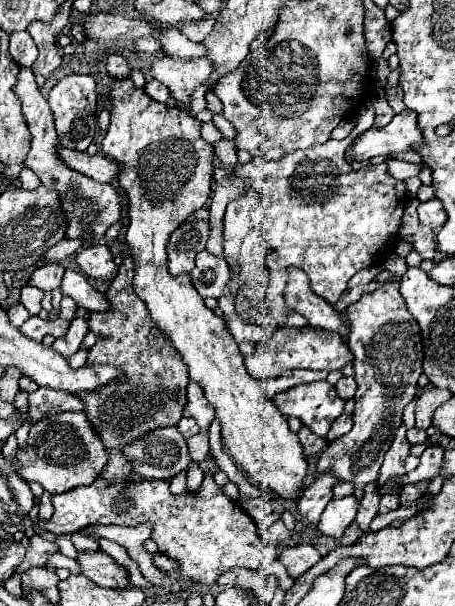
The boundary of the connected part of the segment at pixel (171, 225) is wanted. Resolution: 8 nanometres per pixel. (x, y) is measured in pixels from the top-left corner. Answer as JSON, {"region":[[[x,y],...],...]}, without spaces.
{"region":[[[113,79],[109,87],[109,97],[111,97],[111,109],[109,109],[111,125],[101,143],[101,149],[105,157],[123,165],[119,175],[119,187],[123,187],[129,197],[129,227],[127,227],[125,241],[131,247],[131,257],[137,263],[135,283],[133,283],[135,291],[147,303],[157,327],[161,327],[165,335],[169,335],[171,343],[181,353],[183,361],[189,367],[189,377],[201,383],[201,387],[205,389],[205,397],[209,399],[209,403],[213,403],[217,411],[217,419],[221,421],[221,437],[227,453],[235,459],[237,465],[243,467],[243,471],[255,483],[275,491],[283,499],[297,501],[299,493],[303,491],[309,467],[303,457],[297,435],[287,425],[287,417],[281,415],[277,407],[271,403],[271,399],[263,395],[261,381],[249,375],[249,371],[243,365],[245,357],[241,355],[237,341],[229,333],[225,321],[205,307],[203,297],[195,291],[191,279],[185,275],[171,277],[167,269],[165,247],[171,233],[193,211],[201,209],[211,195],[211,181],[213,181],[213,169],[215,169],[211,163],[213,145],[201,139],[199,119],[195,119],[181,107],[169,107],[159,101],[153,101],[141,87],[135,87],[131,79]]]}

